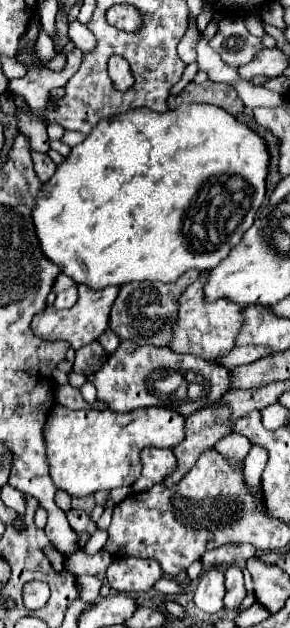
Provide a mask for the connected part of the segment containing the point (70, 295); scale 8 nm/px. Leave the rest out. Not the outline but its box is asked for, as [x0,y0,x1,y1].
[54,287,78,309]

